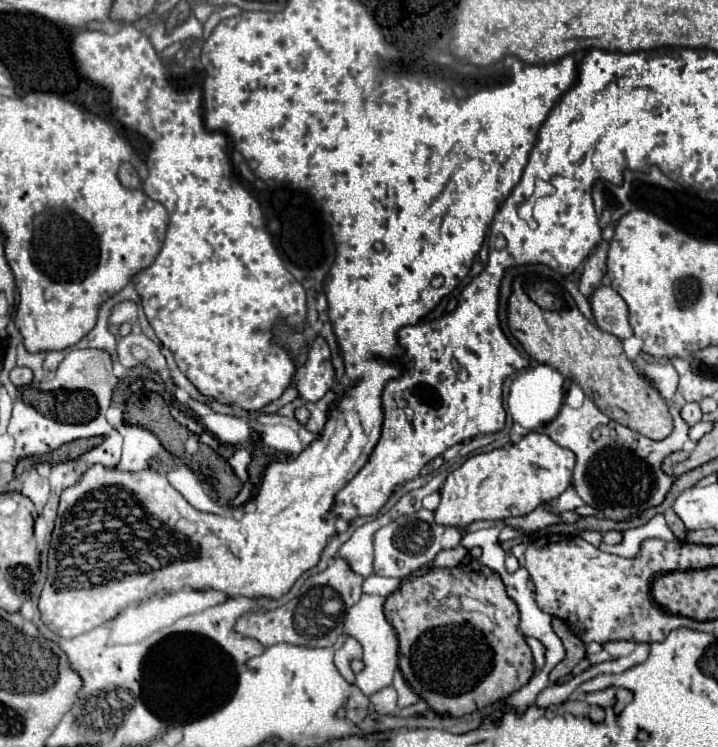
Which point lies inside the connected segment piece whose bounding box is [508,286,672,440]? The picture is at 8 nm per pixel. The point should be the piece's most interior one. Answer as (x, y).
(580, 351)

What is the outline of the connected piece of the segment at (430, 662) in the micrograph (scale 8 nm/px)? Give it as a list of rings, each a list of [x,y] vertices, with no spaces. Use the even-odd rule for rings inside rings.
[[[472,560],[466,566],[458,566],[448,570],[450,582],[452,582],[452,602],[448,602],[448,612],[440,612],[440,608],[434,608],[430,604],[430,594],[438,588],[438,580],[430,580],[432,572],[420,576],[420,578],[406,578],[384,602],[384,614],[386,620],[394,626],[398,634],[398,668],[404,676],[404,680],[410,684],[410,688],[426,700],[426,704],[438,714],[438,716],[454,716],[462,718],[466,714],[472,714],[476,710],[482,710],[486,706],[492,706],[504,698],[508,698],[512,692],[520,690],[534,674],[534,658],[530,652],[530,646],[524,640],[524,634],[518,630],[518,608],[508,598],[504,584],[498,574],[482,566],[478,560]],[[470,594],[472,598],[480,596],[480,602],[488,602],[496,608],[496,620],[492,624],[468,624],[470,614],[462,610],[460,596]]]

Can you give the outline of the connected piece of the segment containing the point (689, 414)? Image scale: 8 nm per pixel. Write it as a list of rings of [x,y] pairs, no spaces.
[[[688,402],[688,404],[684,404],[684,408],[682,408],[682,418],[684,418],[688,424],[700,422],[700,420],[702,420],[700,404],[698,404],[698,402]]]

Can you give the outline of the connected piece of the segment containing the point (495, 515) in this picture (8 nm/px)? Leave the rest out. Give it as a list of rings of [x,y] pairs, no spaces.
[[[530,432],[518,444],[510,448],[498,448],[488,454],[478,454],[468,458],[458,470],[448,474],[442,490],[440,490],[440,506],[436,508],[436,522],[442,526],[468,526],[476,520],[504,520],[510,516],[526,516],[534,508],[558,498],[570,485],[572,470],[574,470],[576,456],[554,444],[546,434]]]

